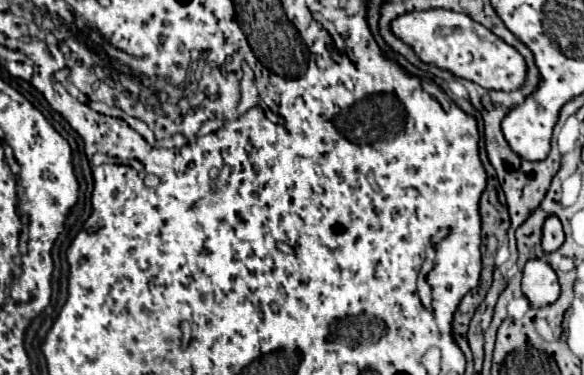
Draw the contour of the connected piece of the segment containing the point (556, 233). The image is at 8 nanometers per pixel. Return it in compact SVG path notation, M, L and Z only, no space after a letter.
M549 217L543 225L543 251L553 253L563 245L563 241L565 241L565 233L561 221L557 217Z

